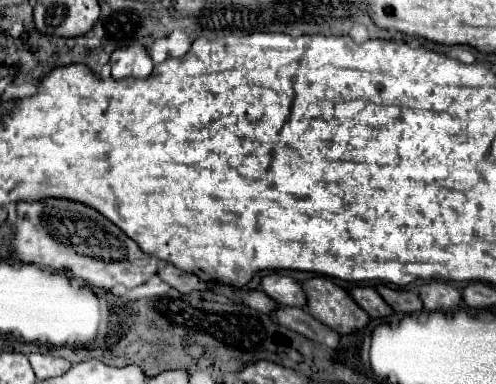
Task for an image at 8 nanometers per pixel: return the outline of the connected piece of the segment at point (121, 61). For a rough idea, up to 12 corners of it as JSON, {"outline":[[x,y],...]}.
{"outline":[[139,43],[111,53],[113,79],[145,79],[153,71]]}

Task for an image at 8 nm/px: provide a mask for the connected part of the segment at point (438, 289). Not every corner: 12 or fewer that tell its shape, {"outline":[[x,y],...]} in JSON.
{"outline":[[431,281],[419,289],[427,311],[453,311],[461,291]]}

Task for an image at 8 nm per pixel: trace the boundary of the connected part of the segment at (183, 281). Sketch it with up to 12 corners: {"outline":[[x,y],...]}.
{"outline":[[161,265],[159,277],[179,293],[207,291],[209,283],[173,267]]}

